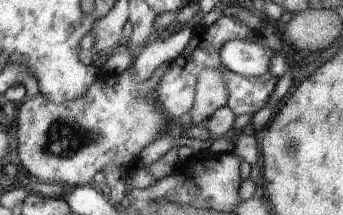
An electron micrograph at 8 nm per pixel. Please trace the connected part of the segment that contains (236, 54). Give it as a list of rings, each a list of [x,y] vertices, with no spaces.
[[[259,32],[254,35],[252,41],[244,39],[226,41],[224,47],[220,49],[224,65],[232,72],[246,77],[262,77],[270,73],[272,57],[282,54],[283,51],[263,47],[258,43],[258,39],[260,39]]]

